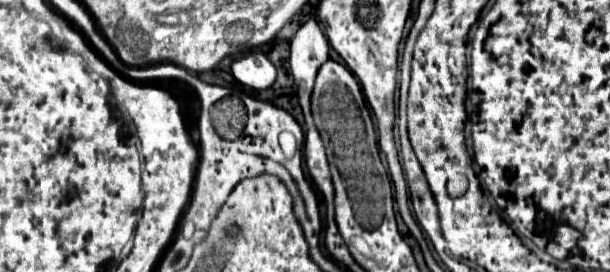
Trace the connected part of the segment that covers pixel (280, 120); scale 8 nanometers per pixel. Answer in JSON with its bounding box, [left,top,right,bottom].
[239,95,303,177]

